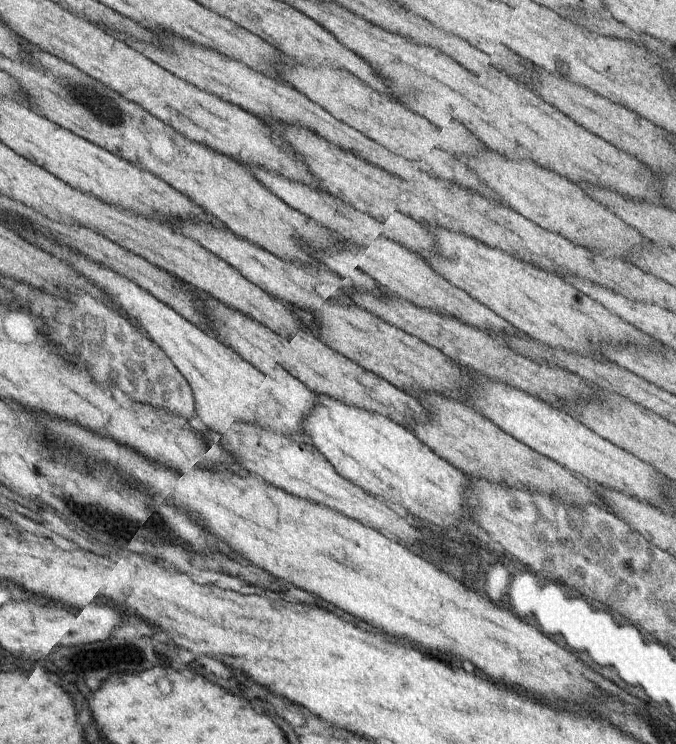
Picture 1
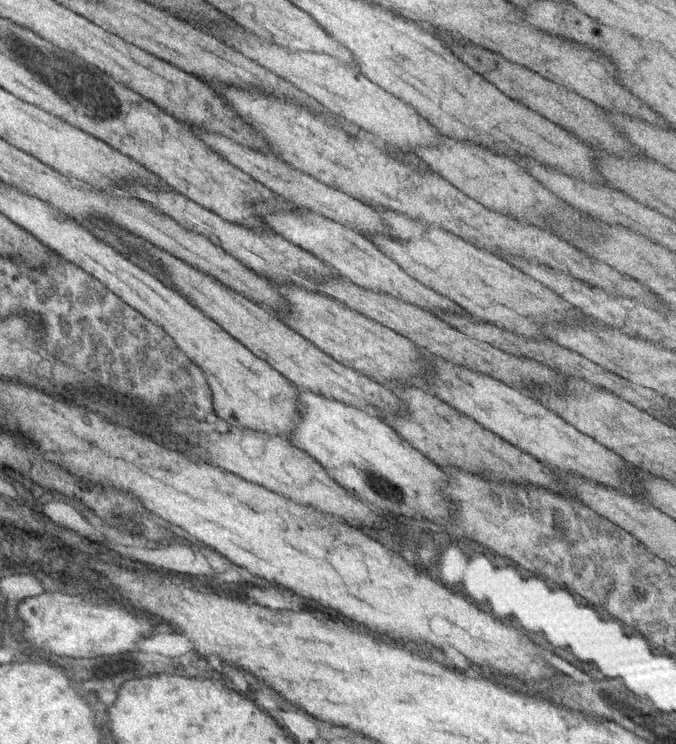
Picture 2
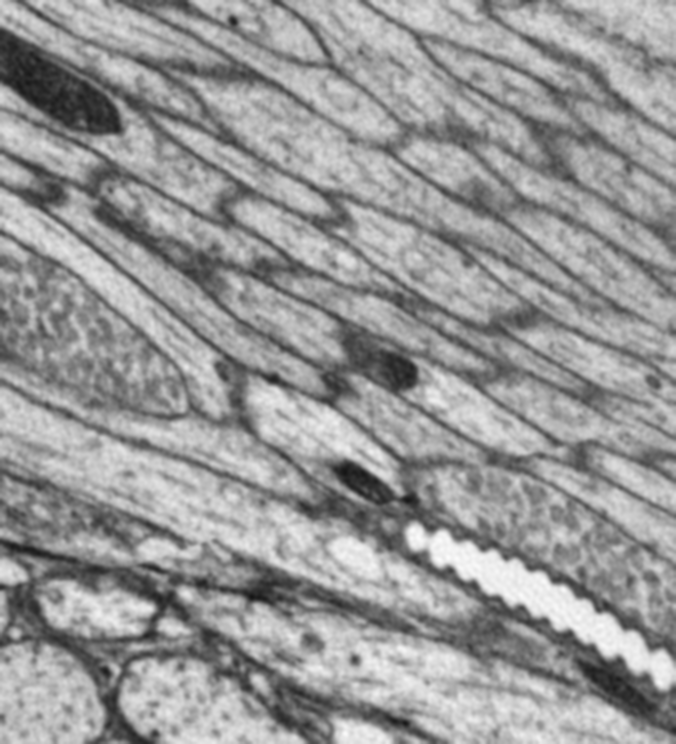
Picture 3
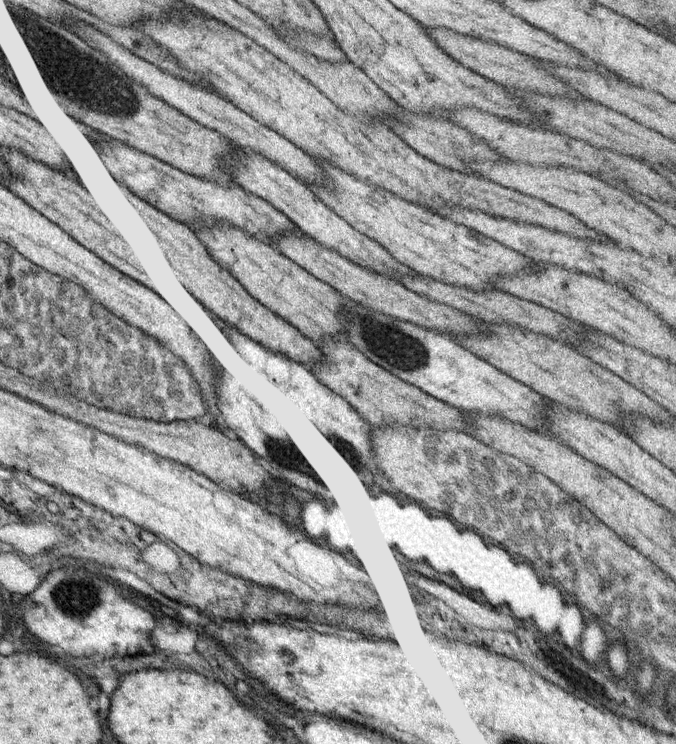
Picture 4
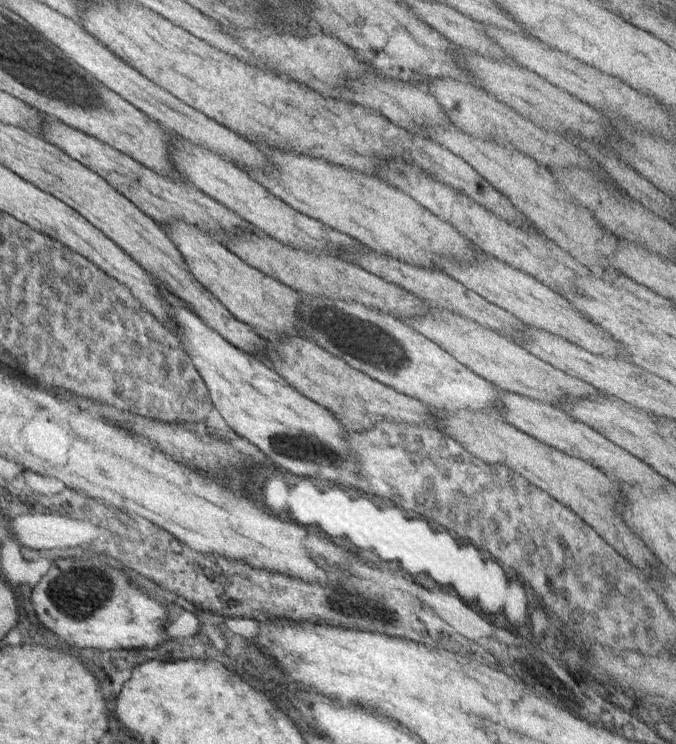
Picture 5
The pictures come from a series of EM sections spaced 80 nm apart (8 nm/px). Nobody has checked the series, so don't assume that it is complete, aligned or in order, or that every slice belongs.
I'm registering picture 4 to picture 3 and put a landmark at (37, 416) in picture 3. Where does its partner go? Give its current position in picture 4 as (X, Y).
(38, 420)

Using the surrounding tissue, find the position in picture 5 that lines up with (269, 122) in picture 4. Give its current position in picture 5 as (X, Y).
(253, 140)

